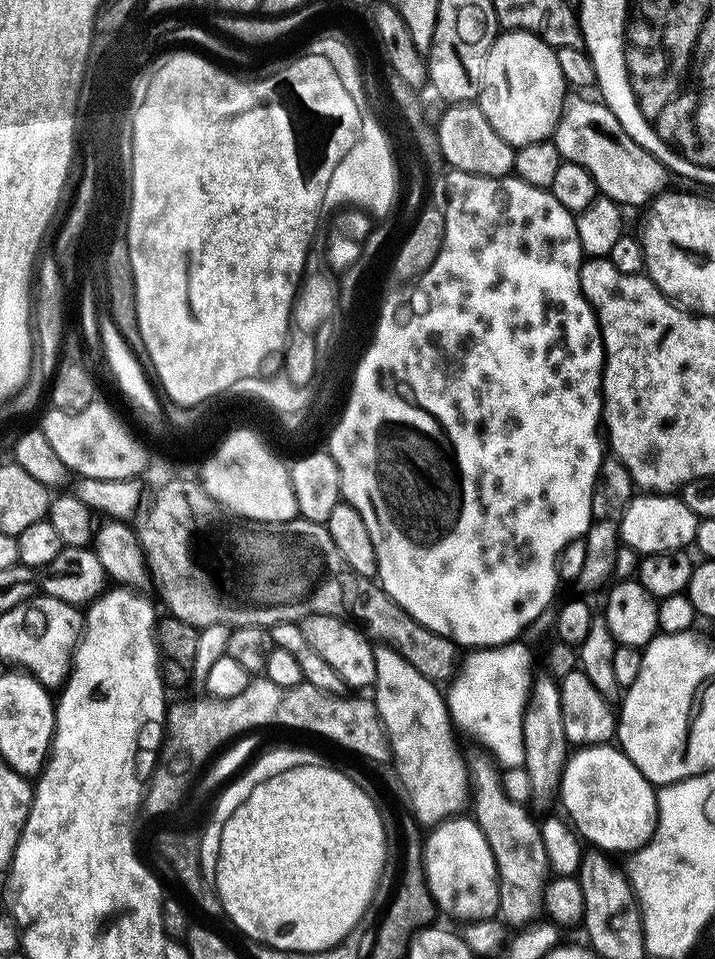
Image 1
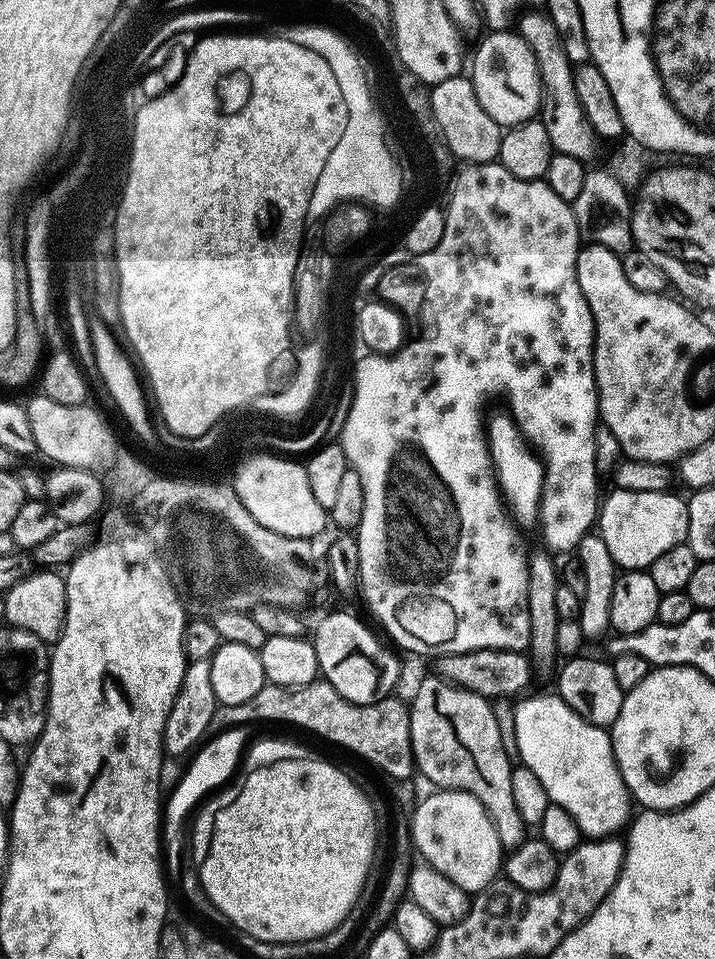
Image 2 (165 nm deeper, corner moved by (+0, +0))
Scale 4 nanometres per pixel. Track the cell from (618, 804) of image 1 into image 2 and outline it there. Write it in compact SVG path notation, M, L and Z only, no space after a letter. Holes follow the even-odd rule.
M557 693L534 696L517 706L514 738L521 765L537 775L549 801L562 806L585 837L608 838L629 823L634 801L616 765L611 735L570 710Z

